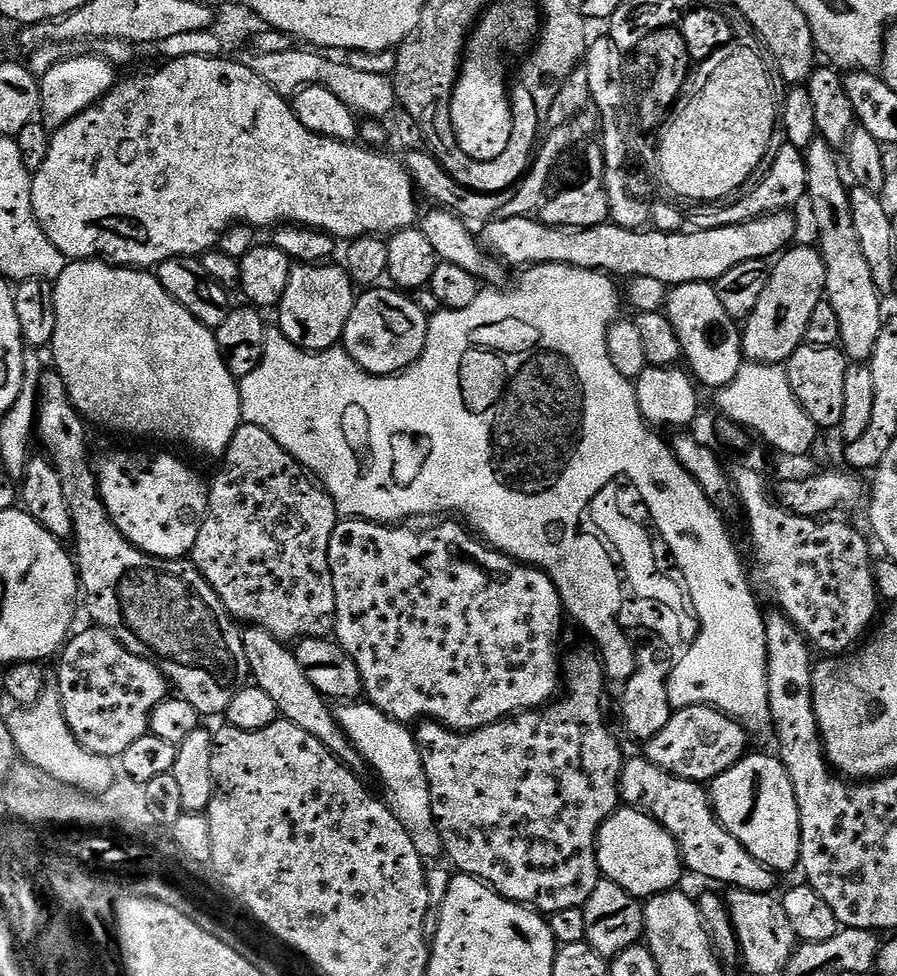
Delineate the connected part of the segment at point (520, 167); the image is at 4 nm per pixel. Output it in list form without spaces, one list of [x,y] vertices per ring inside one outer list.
[[[521,86],[515,88],[510,92],[512,102],[510,142],[506,150],[502,150],[502,154],[498,154],[498,158],[493,160],[475,160],[464,153],[462,146],[458,146],[452,129],[452,116],[444,116],[444,112],[440,112],[440,116],[428,116],[428,138],[424,142],[427,150],[432,151],[433,158],[441,164],[440,168],[445,175],[462,187],[469,188],[470,191],[497,193],[515,189],[525,177],[533,161],[538,141],[542,136],[542,130],[540,132],[542,119],[537,107],[534,106],[534,99],[530,98],[530,90]]]

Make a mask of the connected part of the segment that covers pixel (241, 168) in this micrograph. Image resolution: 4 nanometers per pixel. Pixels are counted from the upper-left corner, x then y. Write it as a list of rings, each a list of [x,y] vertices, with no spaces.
[[[187,56],[161,63],[162,66],[157,72],[132,76],[129,80],[121,79],[98,103],[82,114],[70,118],[70,122],[52,132],[46,162],[42,162],[42,166],[32,178],[32,209],[46,238],[50,238],[50,242],[54,242],[54,246],[58,246],[60,253],[69,261],[103,258],[125,268],[152,270],[157,264],[170,258],[199,258],[205,252],[213,251],[225,232],[234,224],[246,224],[257,230],[299,226],[324,232],[340,242],[351,242],[360,236],[400,232],[403,228],[411,228],[417,223],[416,188],[412,185],[407,170],[398,161],[383,156],[380,150],[373,150],[356,142],[326,138],[306,130],[306,126],[302,126],[302,122],[298,122],[298,118],[293,114],[291,103],[270,90],[270,86],[266,86],[266,82],[262,82],[262,78],[254,74],[254,70],[235,59],[224,59]]]

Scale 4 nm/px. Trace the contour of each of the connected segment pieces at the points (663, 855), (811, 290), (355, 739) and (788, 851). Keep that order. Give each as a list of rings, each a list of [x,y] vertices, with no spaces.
[[[627,806],[617,808],[598,830],[596,857],[601,877],[622,886],[622,890],[637,898],[673,891],[679,885],[676,883],[680,875],[686,872],[680,859],[680,847],[672,835],[647,812]]]
[[[815,247],[787,249],[771,265],[766,290],[758,298],[758,306],[742,324],[744,359],[753,364],[784,364],[794,350],[805,343],[804,335],[814,306],[825,299],[826,266],[824,258]]]
[[[344,702],[334,713],[348,740],[356,747],[356,753],[364,759],[369,769],[376,771],[384,787],[383,795],[388,807],[410,834],[418,854],[425,858],[441,855],[444,843],[440,832],[434,827],[430,782],[422,766],[422,754],[418,754],[418,742],[413,729],[407,724],[399,724],[367,702]]]
[[[745,754],[730,770],[726,770],[710,784],[712,808],[716,817],[762,862],[777,874],[794,869],[800,862],[800,807],[794,798],[790,774],[775,755]]]

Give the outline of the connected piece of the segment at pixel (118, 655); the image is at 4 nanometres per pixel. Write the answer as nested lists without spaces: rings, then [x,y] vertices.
[[[88,626],[85,632],[78,632],[65,643],[59,653],[60,669],[54,681],[60,693],[66,726],[90,754],[109,758],[123,757],[124,752],[130,750],[134,742],[138,742],[138,738],[149,735],[152,712],[162,701],[169,699],[169,682],[151,662],[138,658],[138,654],[130,654],[130,650],[122,647],[105,628]]]

